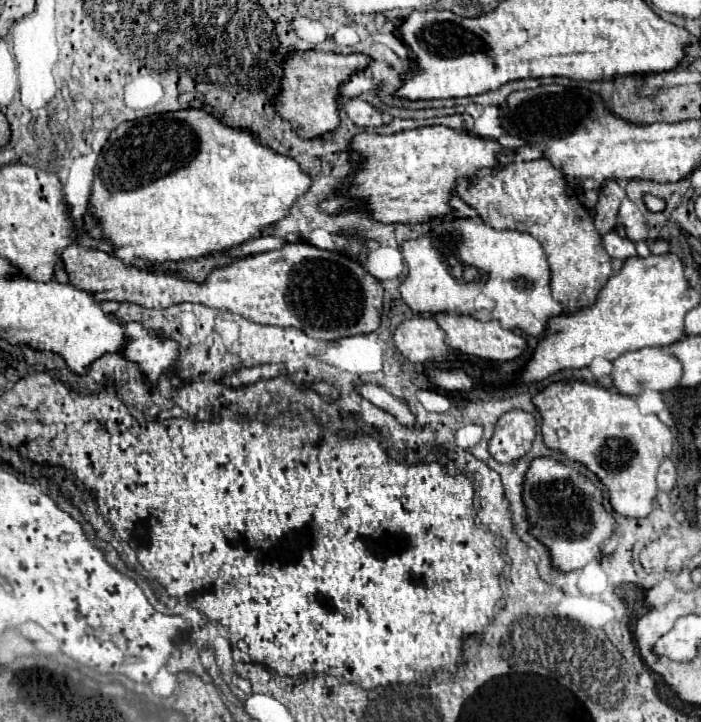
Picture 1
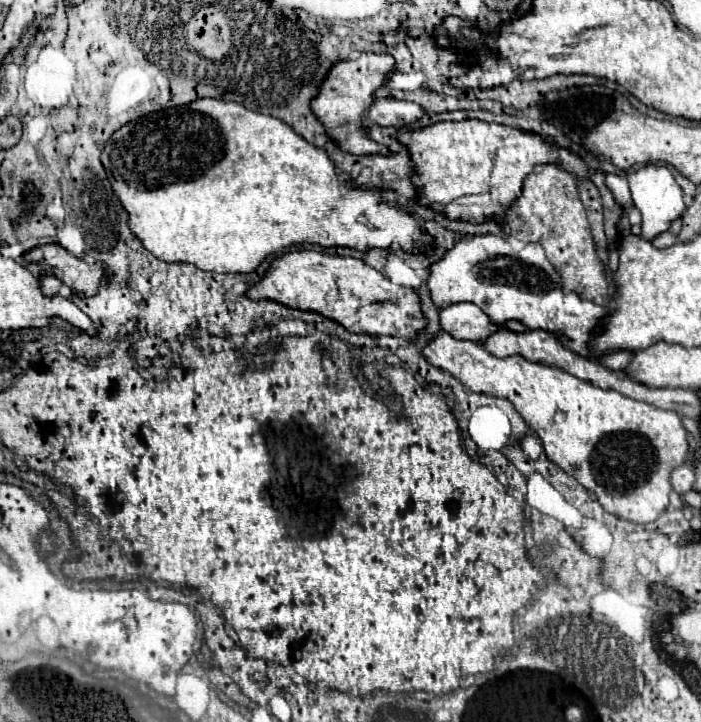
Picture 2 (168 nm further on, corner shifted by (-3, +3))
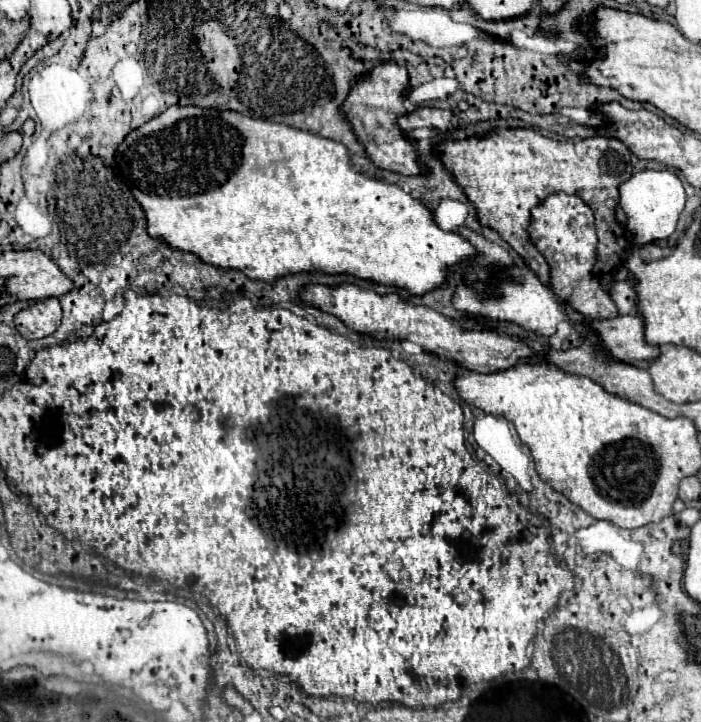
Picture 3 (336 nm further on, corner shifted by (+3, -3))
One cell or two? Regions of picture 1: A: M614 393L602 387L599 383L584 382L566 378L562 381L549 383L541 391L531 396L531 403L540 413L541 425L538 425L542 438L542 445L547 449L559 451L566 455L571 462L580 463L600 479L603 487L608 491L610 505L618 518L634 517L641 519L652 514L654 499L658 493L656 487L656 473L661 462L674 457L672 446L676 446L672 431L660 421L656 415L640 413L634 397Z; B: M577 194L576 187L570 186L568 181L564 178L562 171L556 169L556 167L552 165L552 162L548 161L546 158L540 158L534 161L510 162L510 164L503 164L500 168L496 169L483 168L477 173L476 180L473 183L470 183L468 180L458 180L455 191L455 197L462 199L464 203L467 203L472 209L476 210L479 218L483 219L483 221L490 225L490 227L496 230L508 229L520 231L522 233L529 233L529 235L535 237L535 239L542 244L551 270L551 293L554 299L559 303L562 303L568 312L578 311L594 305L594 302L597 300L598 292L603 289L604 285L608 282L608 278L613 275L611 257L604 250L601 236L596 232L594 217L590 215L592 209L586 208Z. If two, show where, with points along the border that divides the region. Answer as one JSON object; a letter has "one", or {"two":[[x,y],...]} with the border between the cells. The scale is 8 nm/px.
{"A":"one","B":"one"}

